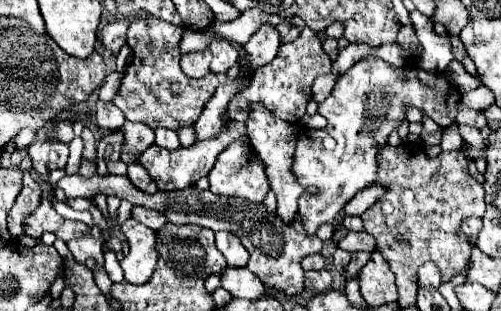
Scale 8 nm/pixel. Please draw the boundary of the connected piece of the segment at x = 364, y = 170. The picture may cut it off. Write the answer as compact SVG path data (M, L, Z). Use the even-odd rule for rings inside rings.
M370 55L360 59L338 77L332 93L318 105L318 113L328 119L328 127L322 131L300 133L294 155L294 173L304 189L316 189L316 193L304 191L298 201L304 233L308 237L314 237L320 225L334 221L346 201L374 181L378 145L384 145L390 131L400 125L406 105L418 107L440 127L454 123L460 93L444 75L416 69L414 59L402 69L402 75L404 77L400 79L398 69L380 57Z

